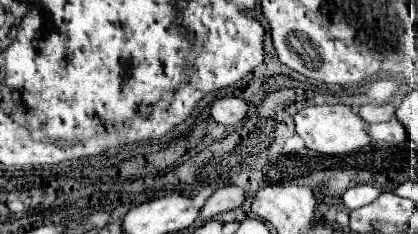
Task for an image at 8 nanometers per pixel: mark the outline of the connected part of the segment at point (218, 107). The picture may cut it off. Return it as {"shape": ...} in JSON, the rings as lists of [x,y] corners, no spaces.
{"shape":[[[225,97],[211,105],[211,115],[221,125],[237,125],[247,115],[247,103],[239,97]]]}

